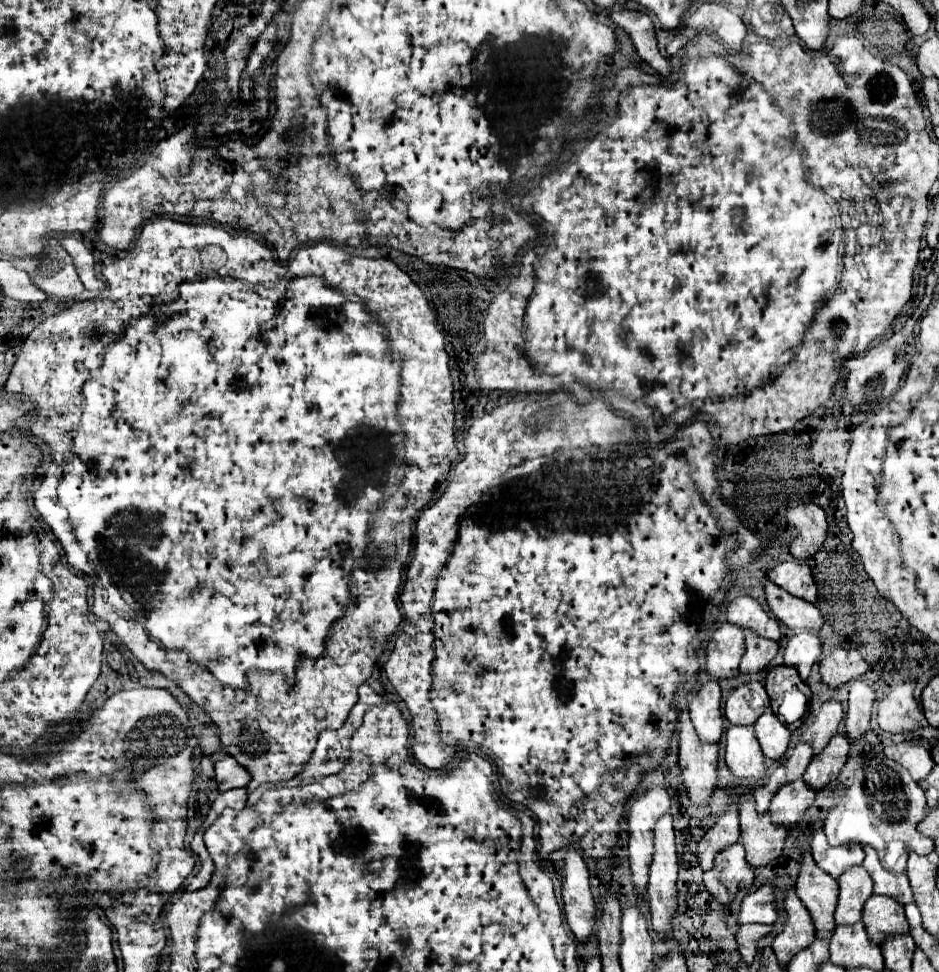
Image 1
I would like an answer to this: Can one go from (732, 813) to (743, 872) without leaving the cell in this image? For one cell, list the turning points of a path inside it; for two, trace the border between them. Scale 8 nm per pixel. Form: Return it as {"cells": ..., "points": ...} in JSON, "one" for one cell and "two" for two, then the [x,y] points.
{"cells":"two","points":[[702,872],[710,871],[714,867],[715,857],[722,850],[739,841]]}

